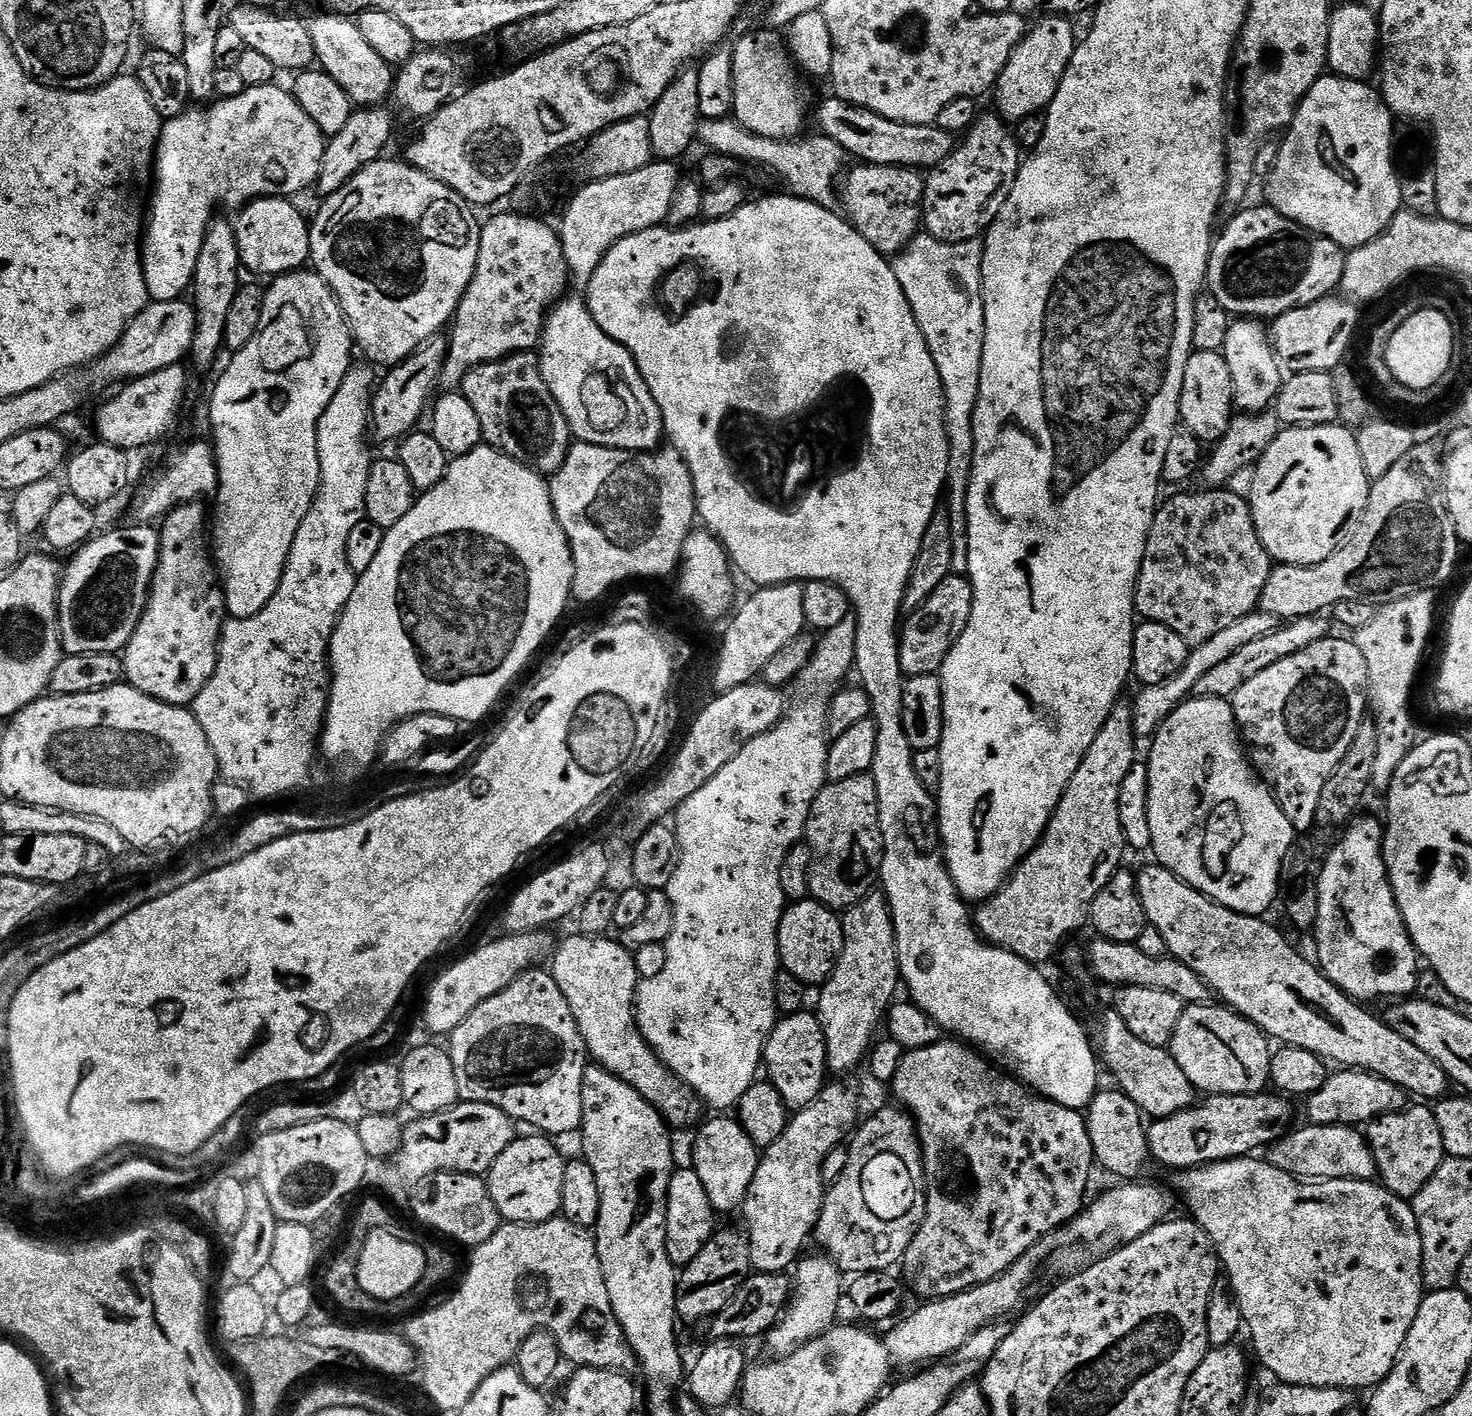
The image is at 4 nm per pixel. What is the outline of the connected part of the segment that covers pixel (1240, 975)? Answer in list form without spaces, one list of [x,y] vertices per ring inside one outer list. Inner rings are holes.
[[[1152,862],[1149,868],[1139,869],[1136,889],[1142,898],[1148,924],[1156,928],[1158,934],[1162,934],[1168,955],[1193,968],[1213,993],[1217,997],[1221,996],[1219,999],[1227,1007],[1253,1020],[1273,1041],[1280,1040],[1276,1042],[1310,1050],[1325,1062],[1336,1063],[1336,1066],[1348,1070],[1372,1072],[1386,1082],[1394,1082],[1394,1086],[1404,1089],[1413,1097],[1421,1096],[1424,1102],[1435,1102],[1441,1096],[1449,1095],[1450,1084],[1446,1070],[1442,1070],[1442,1066],[1438,1066],[1430,1054],[1425,1054],[1420,1047],[1414,1046],[1414,1042],[1402,1038],[1402,1034],[1384,1023],[1377,1013],[1375,1016],[1367,1012],[1363,1003],[1353,1000],[1337,984],[1330,982],[1311,959],[1308,961],[1302,953],[1296,952],[1295,946],[1274,925],[1267,924],[1267,919],[1243,916],[1240,912],[1217,904],[1184,880],[1179,880],[1159,862]]]

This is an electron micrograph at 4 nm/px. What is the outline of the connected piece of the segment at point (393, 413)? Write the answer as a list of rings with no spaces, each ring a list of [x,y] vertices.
[[[441,334],[430,337],[414,355],[401,364],[387,369],[388,377],[379,381],[370,405],[370,436],[373,441],[399,441],[417,427],[420,415],[429,407],[428,394],[437,385],[444,359],[448,356],[449,337]]]

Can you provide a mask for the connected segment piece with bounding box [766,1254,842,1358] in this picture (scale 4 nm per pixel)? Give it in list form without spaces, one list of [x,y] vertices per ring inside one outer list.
[[[826,1254],[819,1255],[805,1255],[795,1265],[796,1280],[794,1276],[794,1287],[790,1292],[788,1307],[766,1334],[768,1348],[772,1351],[769,1353],[773,1357],[789,1356],[791,1352],[804,1344],[809,1344],[811,1340],[818,1338],[837,1323],[836,1311],[840,1308],[840,1300],[842,1304],[842,1284],[840,1288],[842,1273],[840,1267]]]

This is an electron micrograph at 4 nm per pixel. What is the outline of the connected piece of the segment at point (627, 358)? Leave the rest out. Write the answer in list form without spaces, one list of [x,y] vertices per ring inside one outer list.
[[[568,294],[561,299],[544,321],[544,335],[538,345],[540,373],[566,418],[573,437],[585,444],[597,444],[603,448],[617,448],[627,452],[651,452],[661,447],[665,439],[664,419],[658,410],[658,402],[650,394],[646,382],[636,365],[636,359],[614,338],[610,338],[594,322],[583,295]]]

